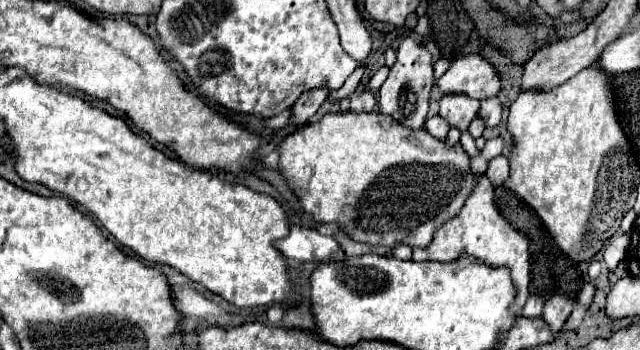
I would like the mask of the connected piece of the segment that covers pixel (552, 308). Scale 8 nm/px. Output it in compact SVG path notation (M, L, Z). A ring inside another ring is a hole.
M554 295L544 303L540 317L548 323L548 327L552 327L552 331L560 331L560 327L568 319L572 307L574 307L574 301L566 299L564 295Z

